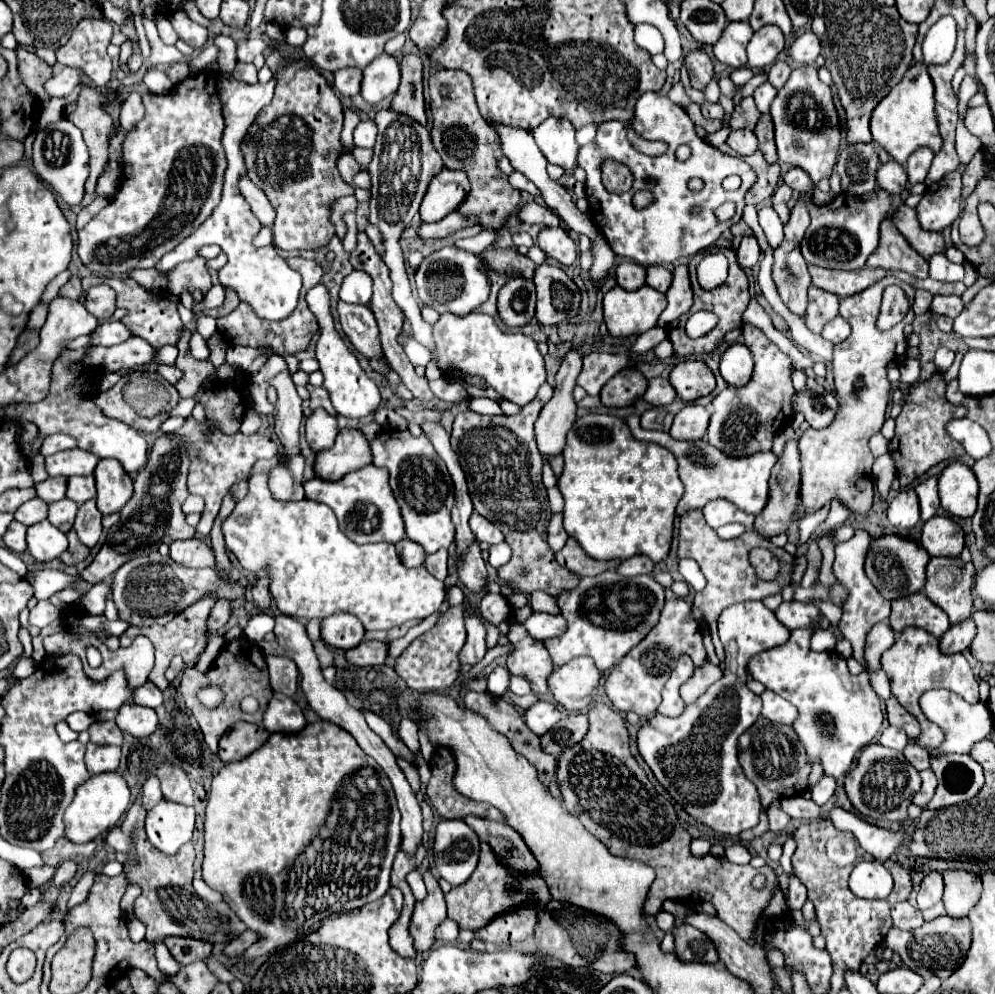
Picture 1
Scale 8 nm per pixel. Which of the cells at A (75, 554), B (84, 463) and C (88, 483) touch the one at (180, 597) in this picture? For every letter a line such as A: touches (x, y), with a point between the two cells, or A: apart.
A: apart
B: apart
C: apart

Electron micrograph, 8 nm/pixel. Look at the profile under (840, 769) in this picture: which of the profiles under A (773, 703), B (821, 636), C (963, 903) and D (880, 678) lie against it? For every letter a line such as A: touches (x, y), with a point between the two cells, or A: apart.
A: touches (786, 700)
B: touches (815, 650)
C: apart
D: touches (872, 687)

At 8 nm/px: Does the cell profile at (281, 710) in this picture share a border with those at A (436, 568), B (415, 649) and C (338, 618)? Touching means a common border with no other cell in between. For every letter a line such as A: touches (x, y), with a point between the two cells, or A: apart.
A: apart
B: apart
C: apart

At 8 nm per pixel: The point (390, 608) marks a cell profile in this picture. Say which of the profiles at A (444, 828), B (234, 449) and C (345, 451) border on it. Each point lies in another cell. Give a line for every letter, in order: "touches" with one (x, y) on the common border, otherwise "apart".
A: apart
B: touches (258, 460)
C: apart

